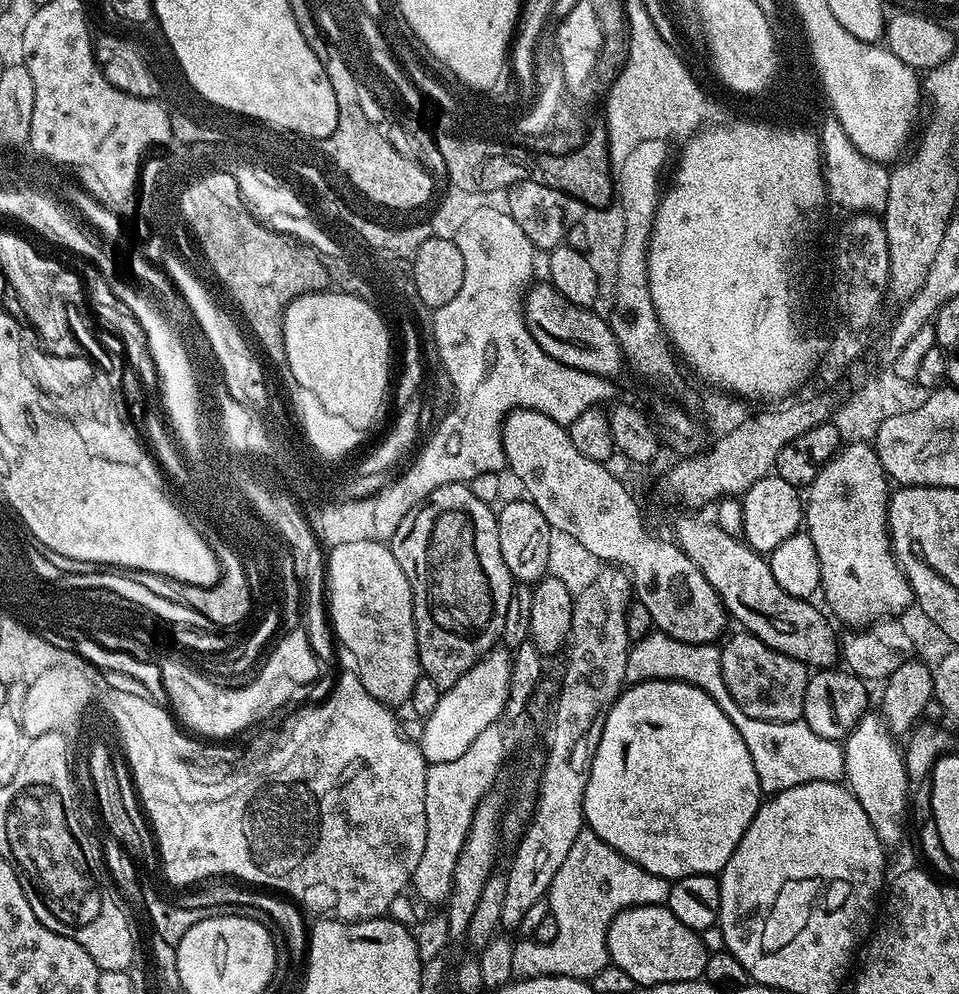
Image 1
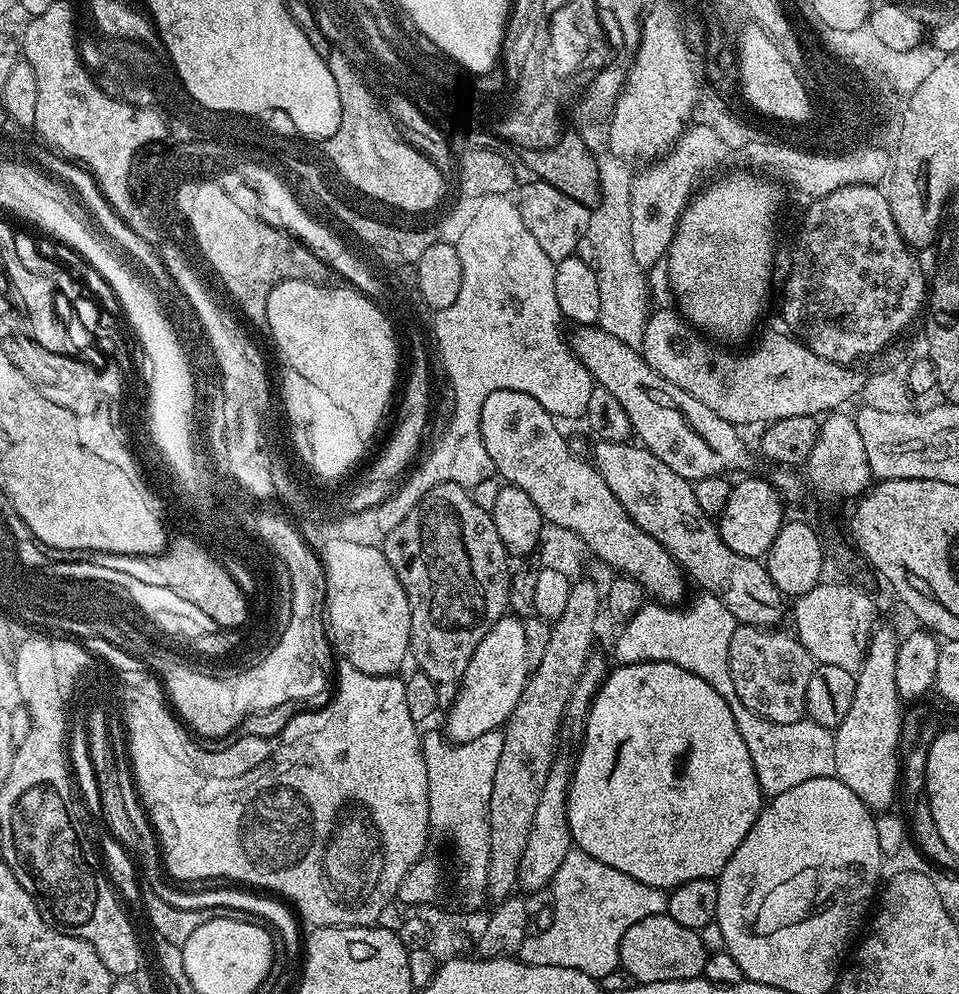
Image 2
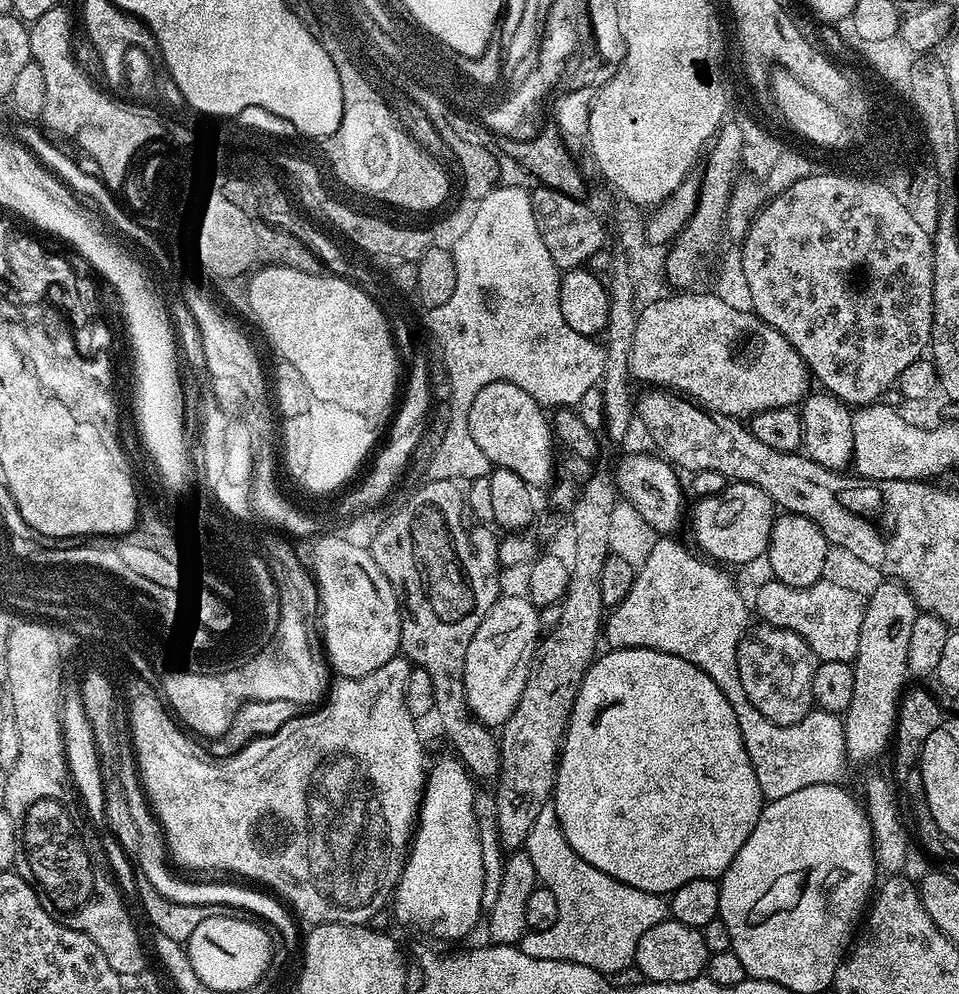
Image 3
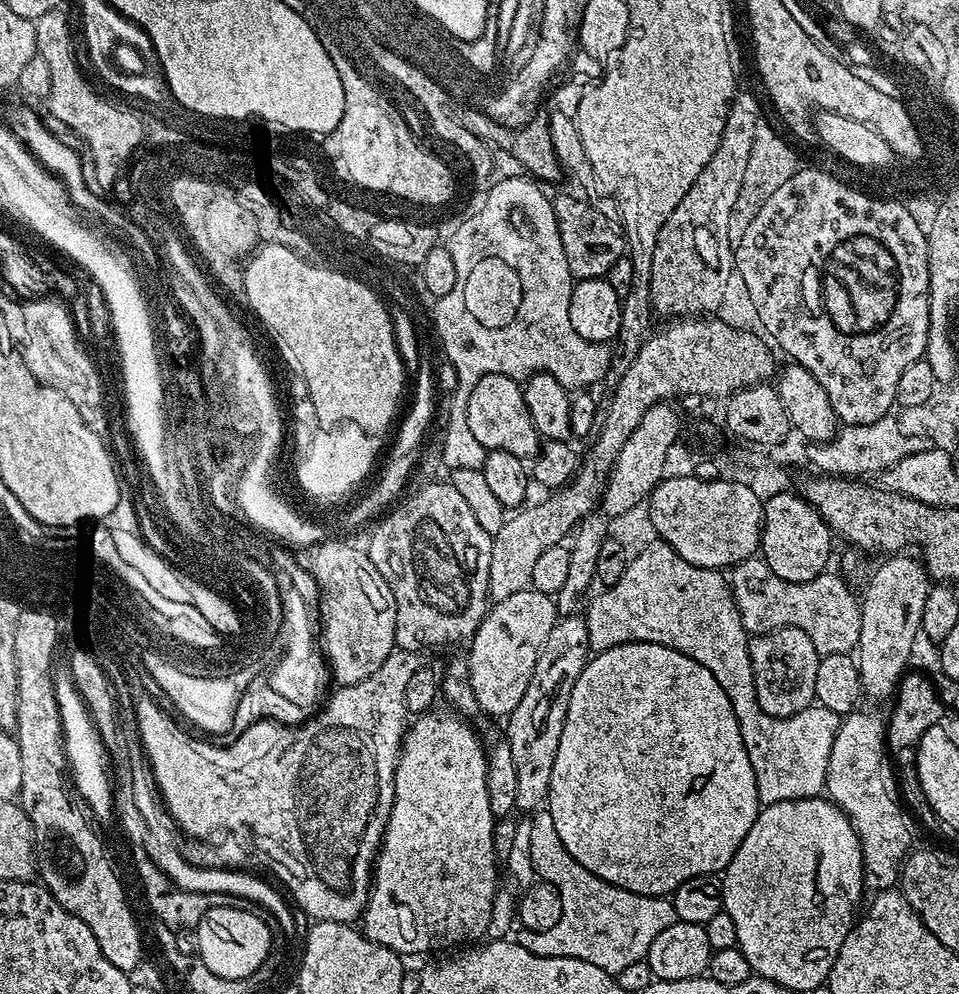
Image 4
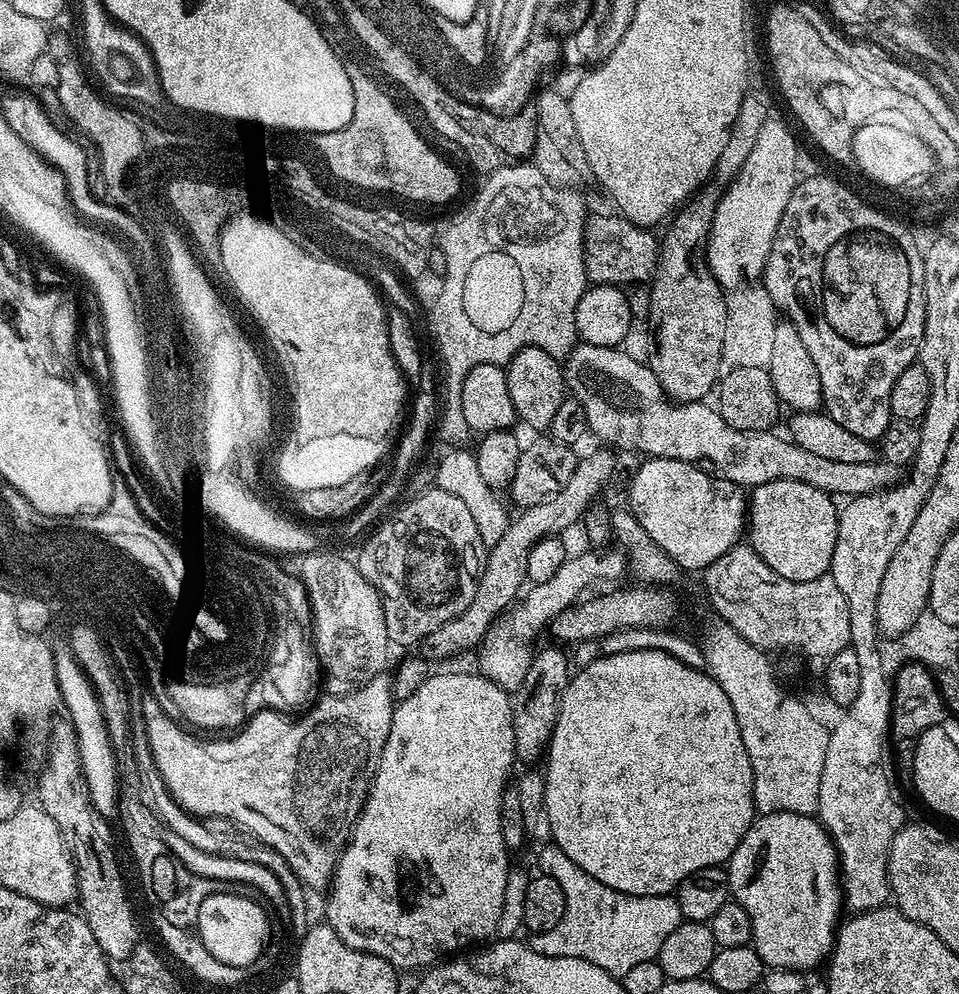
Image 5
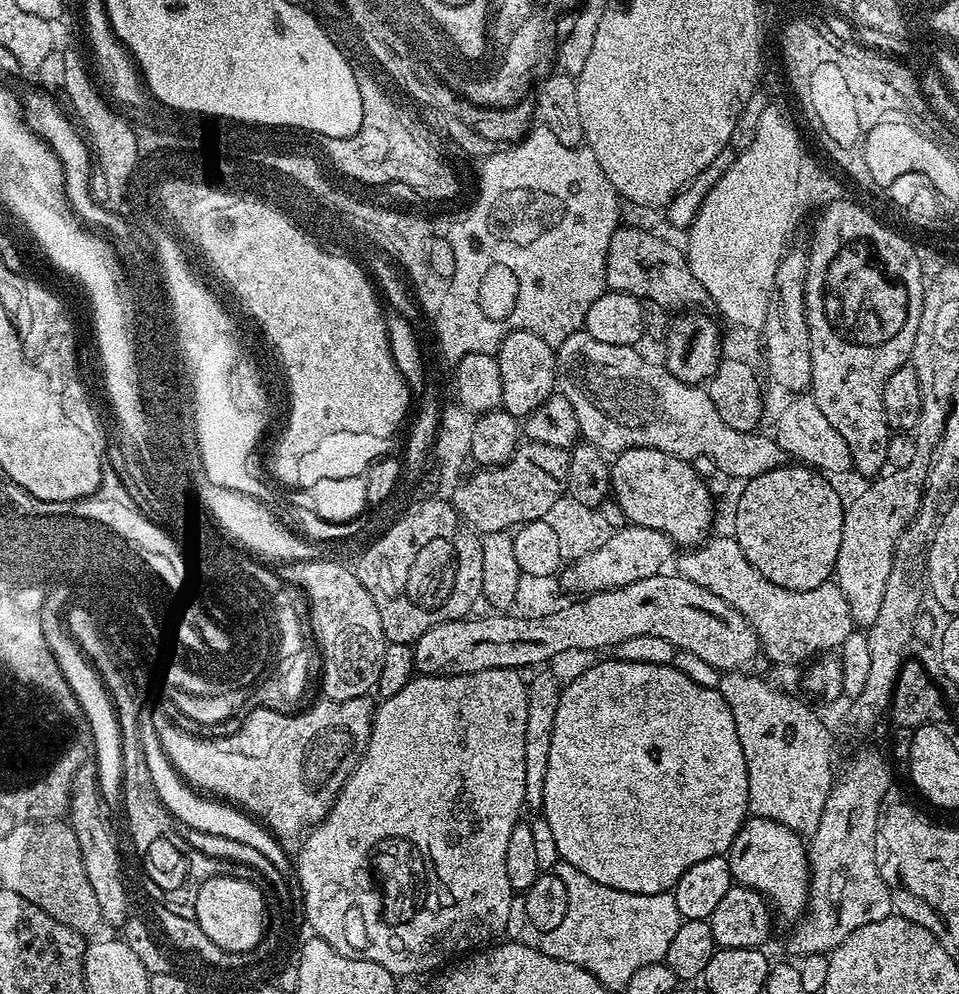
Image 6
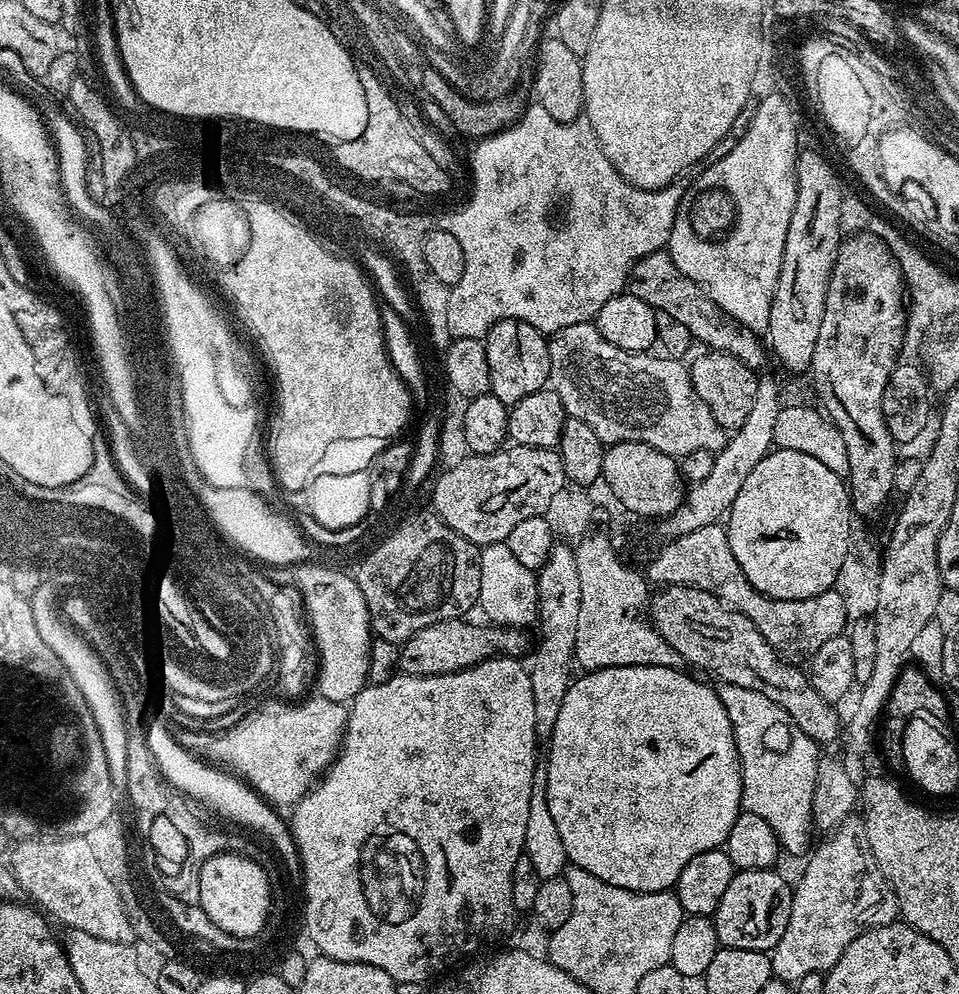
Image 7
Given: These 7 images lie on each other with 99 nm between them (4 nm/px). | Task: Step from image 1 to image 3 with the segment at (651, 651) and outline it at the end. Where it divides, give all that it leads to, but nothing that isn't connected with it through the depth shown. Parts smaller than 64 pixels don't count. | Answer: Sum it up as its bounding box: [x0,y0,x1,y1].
[606,538,848,801]

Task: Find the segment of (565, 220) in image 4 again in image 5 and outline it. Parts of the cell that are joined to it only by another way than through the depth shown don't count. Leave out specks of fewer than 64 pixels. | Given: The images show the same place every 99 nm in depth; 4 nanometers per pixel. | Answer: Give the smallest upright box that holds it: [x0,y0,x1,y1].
[584,214,660,286]

